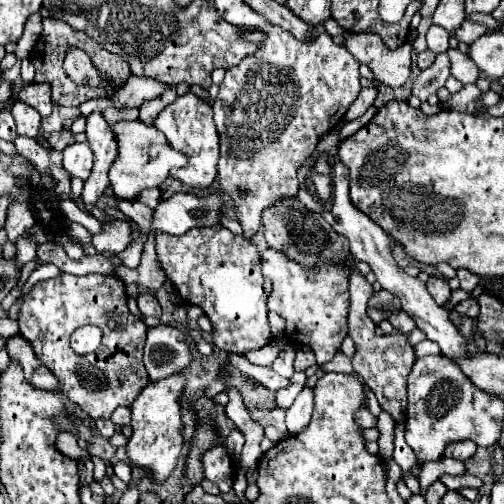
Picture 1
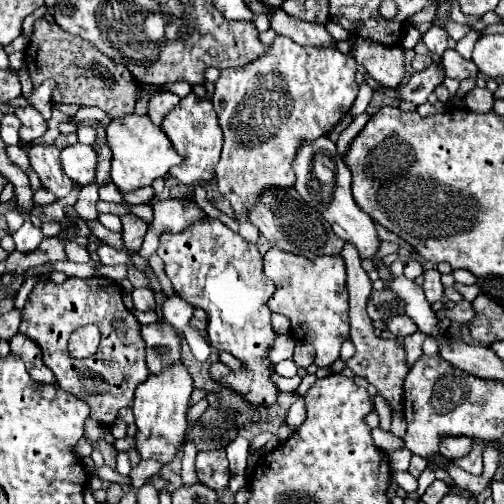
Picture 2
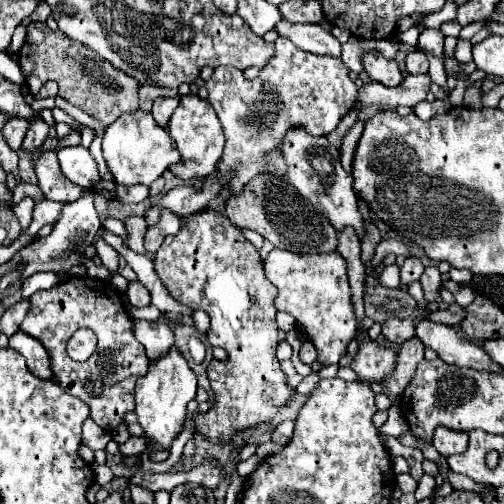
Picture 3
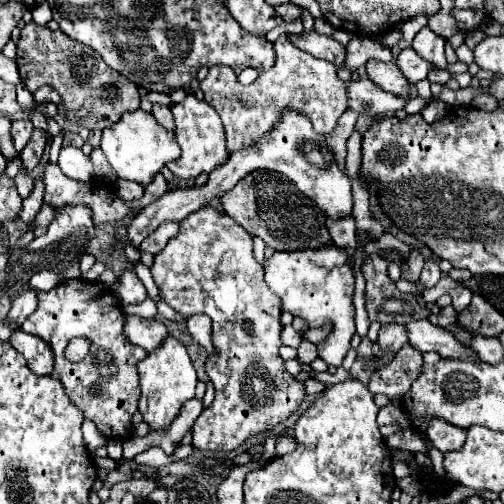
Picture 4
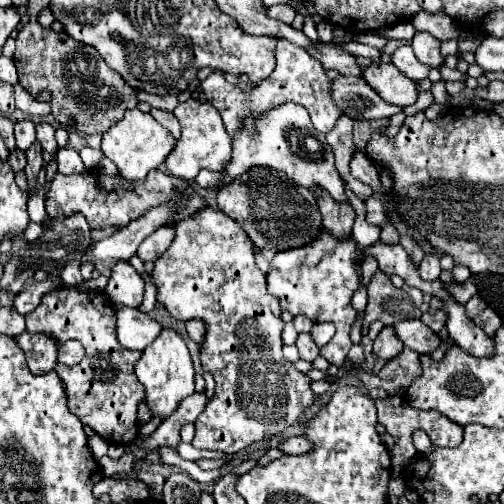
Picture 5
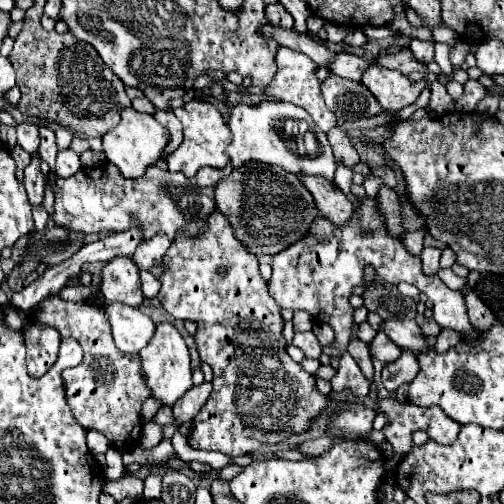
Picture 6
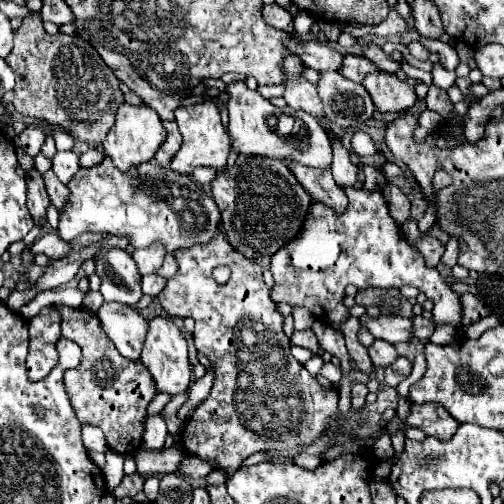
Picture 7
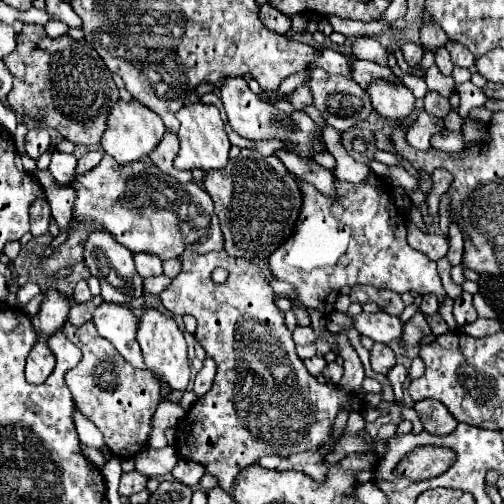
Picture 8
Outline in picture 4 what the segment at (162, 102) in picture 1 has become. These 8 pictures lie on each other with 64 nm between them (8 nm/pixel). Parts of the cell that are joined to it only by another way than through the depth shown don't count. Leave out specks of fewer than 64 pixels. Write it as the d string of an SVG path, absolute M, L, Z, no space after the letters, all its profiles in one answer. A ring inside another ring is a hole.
M154 104L154 108L152 108L152 114L154 114L154 118L164 126L164 128L172 128L172 124L174 124L174 120L172 120L172 112L170 112L170 106L162 106L162 104Z

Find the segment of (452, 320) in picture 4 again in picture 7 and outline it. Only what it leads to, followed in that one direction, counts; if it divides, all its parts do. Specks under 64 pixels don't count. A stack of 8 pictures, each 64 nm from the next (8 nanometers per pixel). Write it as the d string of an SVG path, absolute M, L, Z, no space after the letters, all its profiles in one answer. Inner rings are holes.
M414 316L414 338L422 340L422 338L430 338L434 334L434 322L422 318L422 316Z

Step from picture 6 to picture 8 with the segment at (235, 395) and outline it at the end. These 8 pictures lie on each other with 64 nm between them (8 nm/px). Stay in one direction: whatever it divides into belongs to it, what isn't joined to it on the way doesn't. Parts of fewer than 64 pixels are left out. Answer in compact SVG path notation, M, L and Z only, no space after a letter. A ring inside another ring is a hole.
M194 250L182 252L182 270L172 280L172 284L160 294L164 308L172 314L192 314L198 322L196 326L196 340L206 350L208 356L216 362L216 378L208 394L204 394L196 404L188 410L184 420L178 424L178 452L186 460L202 462L206 470L218 478L220 488L226 492L232 488L234 478L240 470L258 462L258 458L266 454L290 456L292 452L316 450L330 442L332 436L332 422L342 406L348 410L360 404L356 394L346 394L336 384L320 384L304 366L304 362L294 352L292 332L284 324L284 312L280 312L274 304L274 290L268 286L266 276L262 274L260 266L250 260L238 260L220 252L198 254ZM214 268L226 268L230 272L224 284L214 284L210 274ZM252 346L258 350L254 352L258 360L248 358Z

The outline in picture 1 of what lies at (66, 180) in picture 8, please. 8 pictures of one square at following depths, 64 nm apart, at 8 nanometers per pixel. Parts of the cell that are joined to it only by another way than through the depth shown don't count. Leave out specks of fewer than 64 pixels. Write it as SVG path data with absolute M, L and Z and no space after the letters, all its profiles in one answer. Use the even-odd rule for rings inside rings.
M74 142L64 152L64 168L70 176L78 176L86 180L94 166L94 154L88 148L88 142Z

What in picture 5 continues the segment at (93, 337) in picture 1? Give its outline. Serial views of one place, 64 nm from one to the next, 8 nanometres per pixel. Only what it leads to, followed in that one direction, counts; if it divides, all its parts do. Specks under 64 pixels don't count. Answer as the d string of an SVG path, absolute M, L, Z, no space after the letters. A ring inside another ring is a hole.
M78 340L64 342L58 350L58 362L66 365L78 364L84 358L84 348Z

